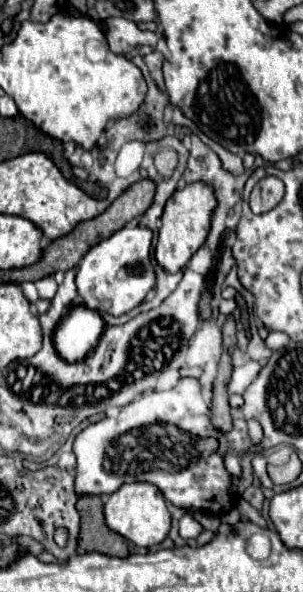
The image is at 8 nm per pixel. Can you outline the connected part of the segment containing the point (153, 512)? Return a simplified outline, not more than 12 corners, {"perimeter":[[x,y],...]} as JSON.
{"perimeter":[[152,483],[122,485],[106,525],[140,547],[162,543],[170,513]]}

